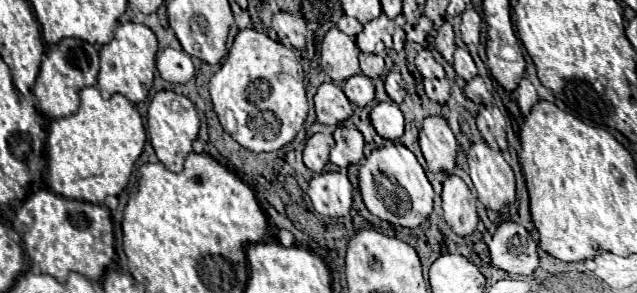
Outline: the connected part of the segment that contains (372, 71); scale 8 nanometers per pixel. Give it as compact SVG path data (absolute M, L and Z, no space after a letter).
M360 52L359 63L363 74L372 79L380 78L385 72L385 61L382 56Z

